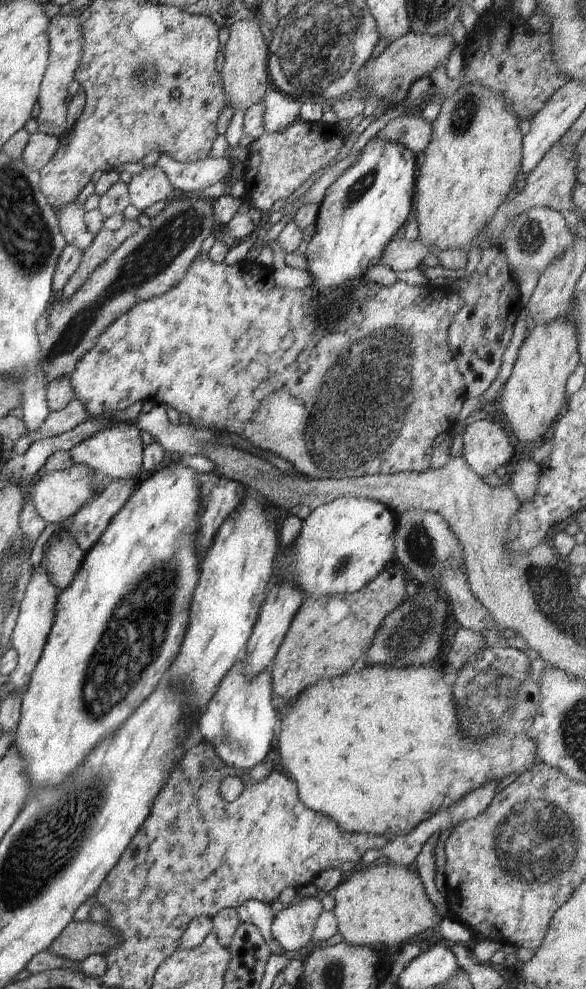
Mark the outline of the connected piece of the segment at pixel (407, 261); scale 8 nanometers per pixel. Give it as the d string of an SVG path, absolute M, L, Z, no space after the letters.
M393 238L384 248L380 265L391 268L395 273L406 272L422 265L422 260L429 252L434 252L421 244L419 239L409 241Z

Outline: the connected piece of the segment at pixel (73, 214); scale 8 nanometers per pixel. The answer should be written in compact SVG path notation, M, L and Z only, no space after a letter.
M78 198L61 206L57 211L55 210L55 215L67 244L83 251L94 240L95 234L88 230L84 222L85 207L78 206L77 202Z

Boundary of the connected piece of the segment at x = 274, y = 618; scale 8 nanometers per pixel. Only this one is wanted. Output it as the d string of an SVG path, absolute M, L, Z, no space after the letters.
M340 497L332 502L312 509L309 516L301 520L294 512L287 515L278 527L279 552L274 570L274 580L260 607L247 642L245 673L254 676L272 667L279 646L288 632L293 616L306 597L321 597L336 593L355 593L374 580L382 570L396 561L394 535L397 525L396 512L388 505L370 497Z

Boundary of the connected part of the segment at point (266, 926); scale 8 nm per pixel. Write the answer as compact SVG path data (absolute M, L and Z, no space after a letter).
M246 901L235 911L240 917L240 922L250 923L258 928L272 955L283 955L286 952L271 935L271 923L274 914L267 904L258 901Z

